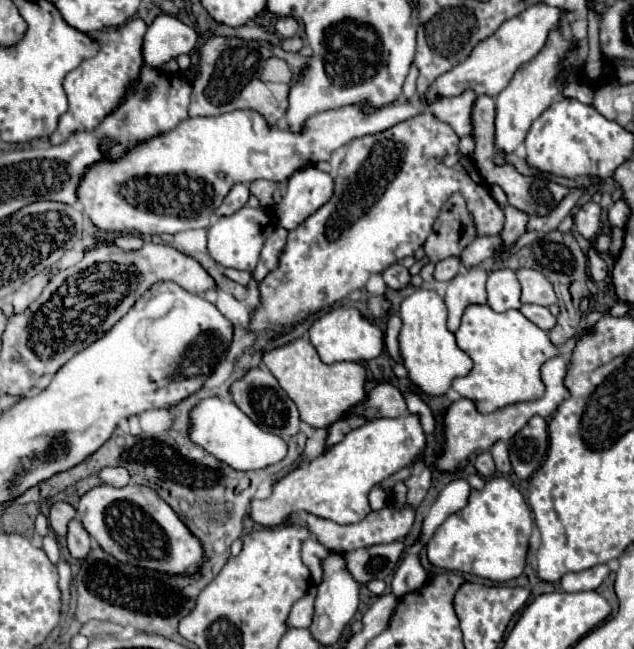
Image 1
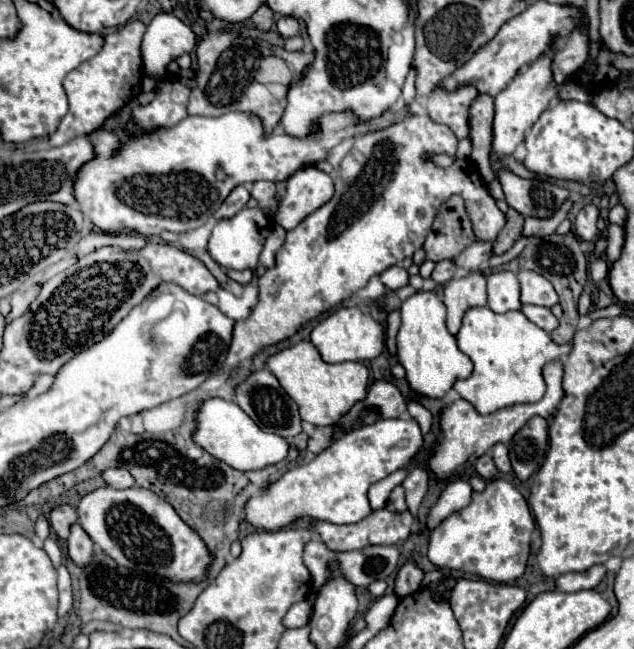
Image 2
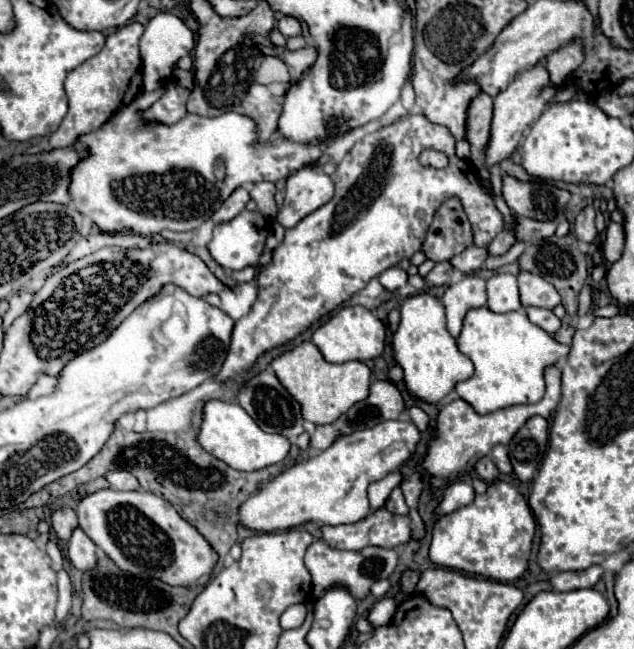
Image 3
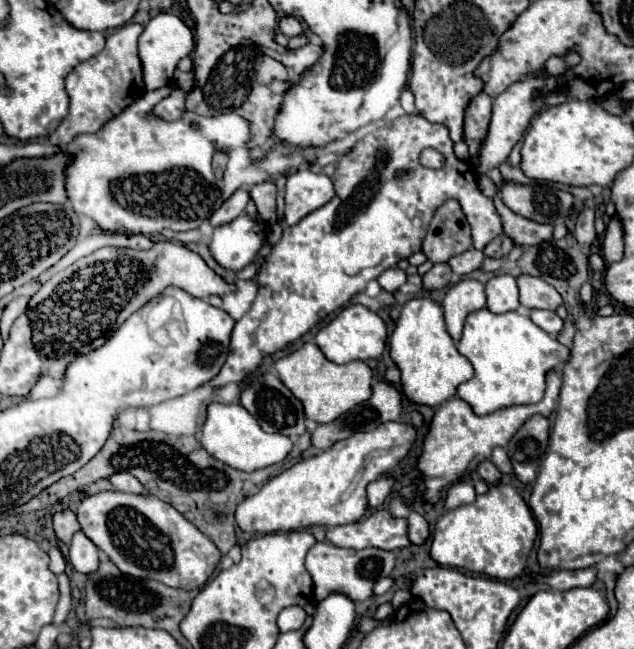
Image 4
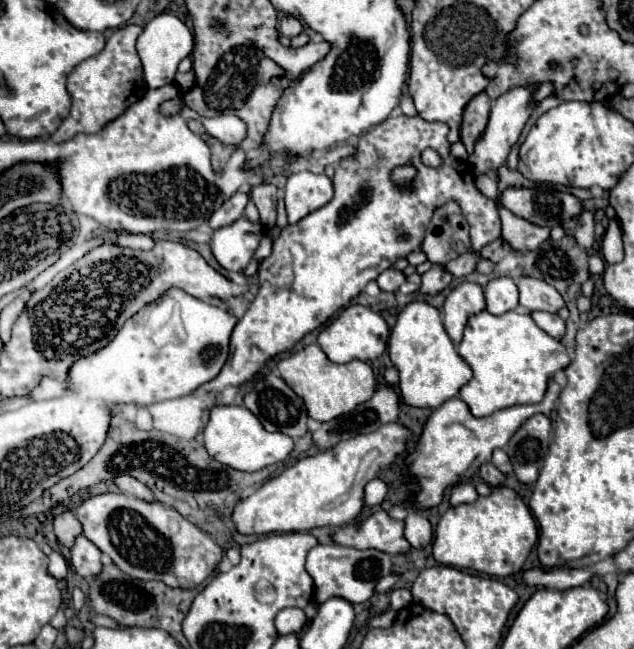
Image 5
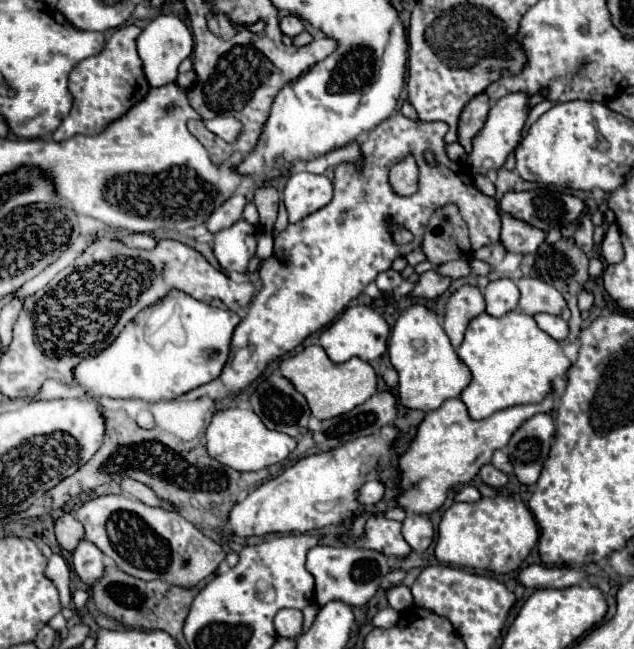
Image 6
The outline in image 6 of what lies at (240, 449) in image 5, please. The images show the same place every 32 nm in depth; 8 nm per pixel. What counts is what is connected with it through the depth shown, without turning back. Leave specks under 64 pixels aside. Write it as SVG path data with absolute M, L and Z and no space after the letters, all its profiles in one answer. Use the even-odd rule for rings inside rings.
M230 408L214 414L206 430L206 448L208 448L208 454L220 464L230 466L238 472L252 472L288 458L288 454L296 448L296 440L290 438L288 434L268 430L252 410Z

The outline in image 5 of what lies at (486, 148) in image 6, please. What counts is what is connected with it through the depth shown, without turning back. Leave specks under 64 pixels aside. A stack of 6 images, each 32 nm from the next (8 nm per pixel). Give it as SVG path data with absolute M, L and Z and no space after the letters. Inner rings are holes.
M512 88L512 90L508 90L504 96L500 96L492 104L488 124L486 124L484 132L480 134L480 138L476 140L474 152L468 158L470 166L474 168L474 174L488 174L490 170L498 170L506 162L510 150L520 140L520 134L524 130L524 124L526 124L528 116L532 114L534 106L536 104L532 102L532 90L530 88Z

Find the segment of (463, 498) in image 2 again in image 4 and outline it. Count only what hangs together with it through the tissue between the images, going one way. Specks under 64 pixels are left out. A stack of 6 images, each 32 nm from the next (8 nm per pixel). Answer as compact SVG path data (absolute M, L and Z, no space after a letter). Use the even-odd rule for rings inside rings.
M458 482L448 490L446 496L446 510L458 508L460 504L472 504L476 500L476 490L472 482Z

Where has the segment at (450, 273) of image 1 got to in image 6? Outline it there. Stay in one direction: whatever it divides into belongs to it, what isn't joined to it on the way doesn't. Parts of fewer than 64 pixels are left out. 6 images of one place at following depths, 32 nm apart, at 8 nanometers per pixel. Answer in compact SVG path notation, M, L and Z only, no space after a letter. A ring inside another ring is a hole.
M432 268L432 270L424 272L424 274L418 278L418 282L414 284L410 296L436 300L436 298L440 298L440 296L448 290L448 286L450 286L450 280L444 278L444 276L440 276L440 274L436 274L436 270Z

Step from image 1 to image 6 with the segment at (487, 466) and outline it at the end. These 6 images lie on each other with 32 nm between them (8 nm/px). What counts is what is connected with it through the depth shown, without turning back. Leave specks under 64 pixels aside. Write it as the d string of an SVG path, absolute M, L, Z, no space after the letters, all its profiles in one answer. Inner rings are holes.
M486 464L482 470L480 470L480 478L482 478L482 482L484 484L488 484L488 486L492 486L492 488L506 488L506 484L508 484L508 476L506 474L502 474L500 470L496 470L492 464Z

